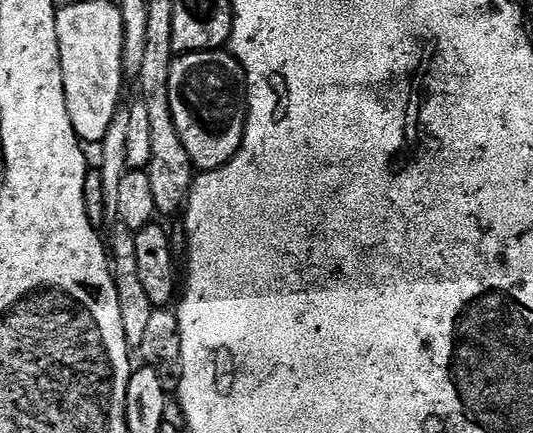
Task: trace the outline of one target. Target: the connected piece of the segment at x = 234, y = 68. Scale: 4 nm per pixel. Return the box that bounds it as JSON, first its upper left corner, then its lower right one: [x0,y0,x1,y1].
[169,49,247,170]

